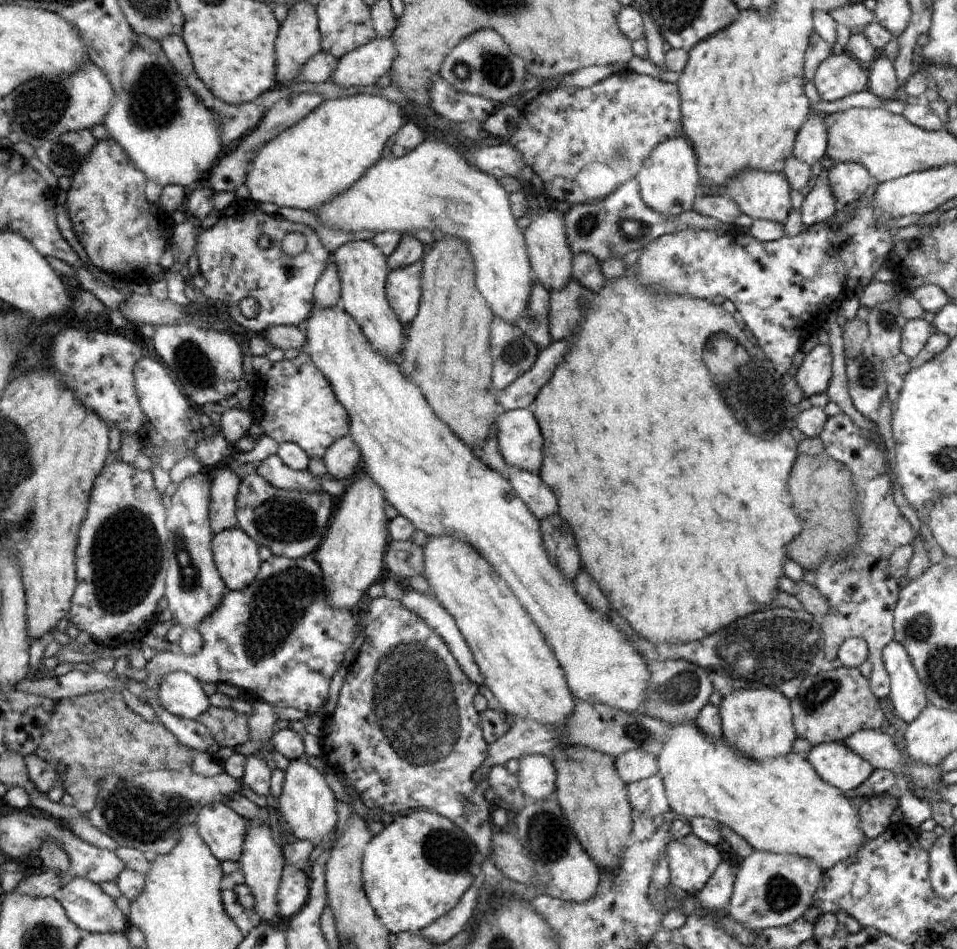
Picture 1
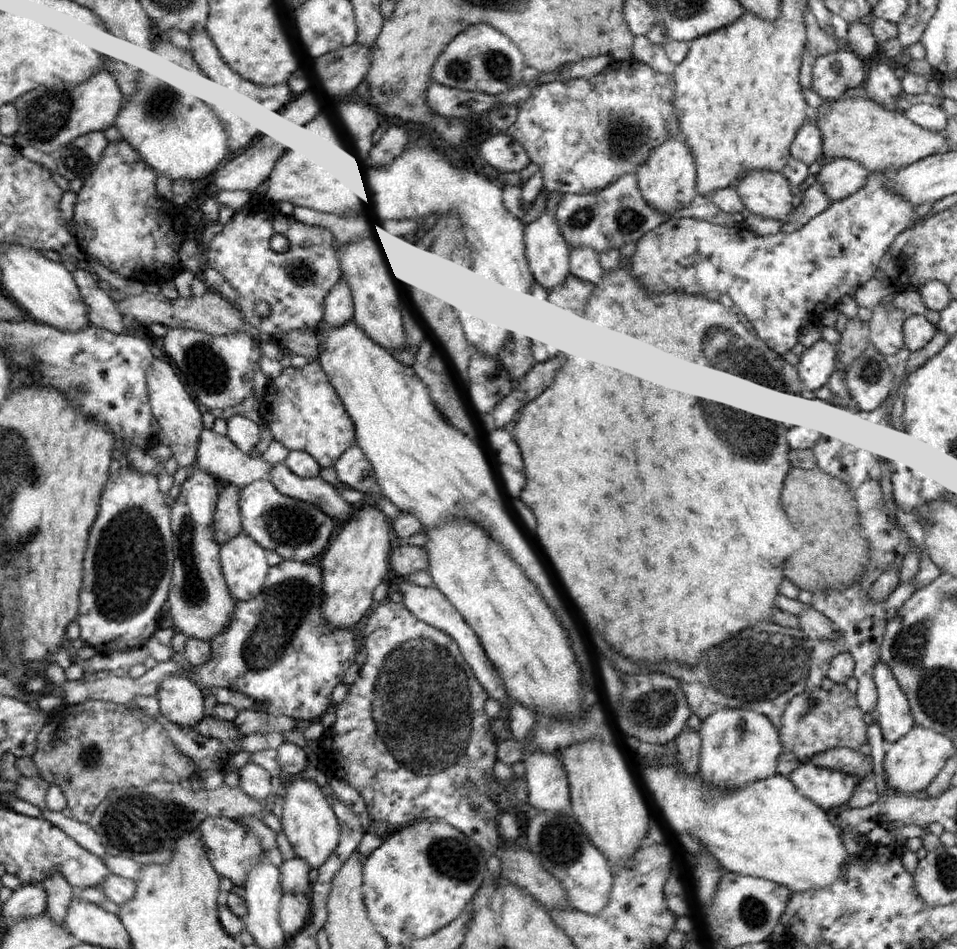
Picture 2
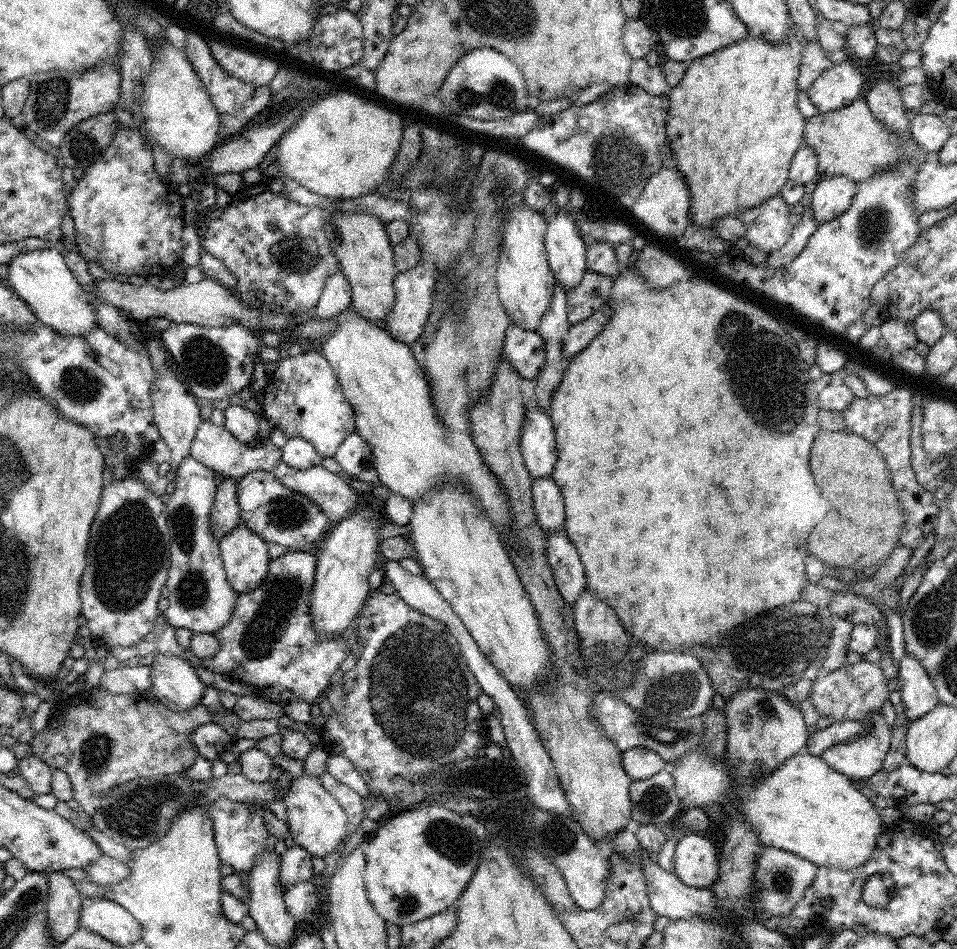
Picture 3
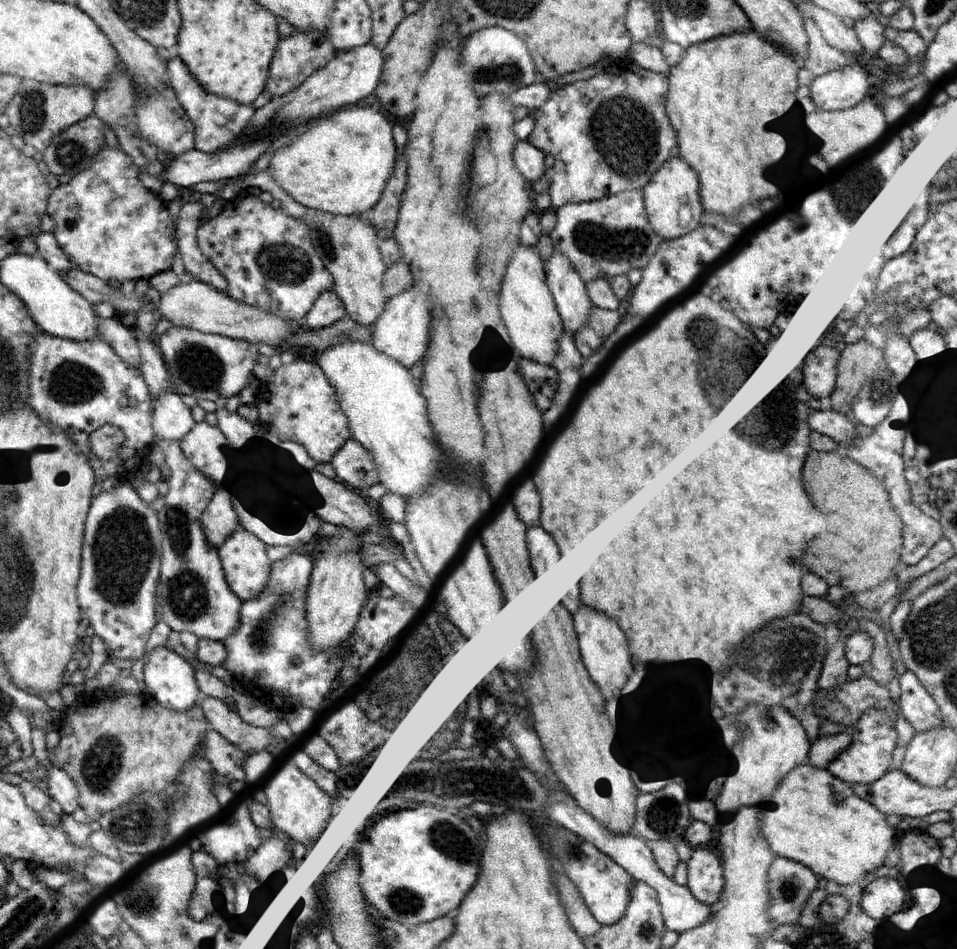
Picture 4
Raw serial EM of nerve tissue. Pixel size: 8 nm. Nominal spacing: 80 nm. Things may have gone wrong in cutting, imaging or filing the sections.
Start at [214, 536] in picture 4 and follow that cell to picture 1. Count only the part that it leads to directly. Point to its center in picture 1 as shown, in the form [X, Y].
[225, 482]

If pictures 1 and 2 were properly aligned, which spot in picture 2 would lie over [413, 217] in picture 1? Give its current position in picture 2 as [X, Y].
[398, 214]

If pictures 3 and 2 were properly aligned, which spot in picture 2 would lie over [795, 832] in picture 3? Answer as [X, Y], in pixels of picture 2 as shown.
[766, 858]

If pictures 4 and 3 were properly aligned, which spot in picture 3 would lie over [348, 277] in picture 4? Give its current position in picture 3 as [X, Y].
[356, 263]

